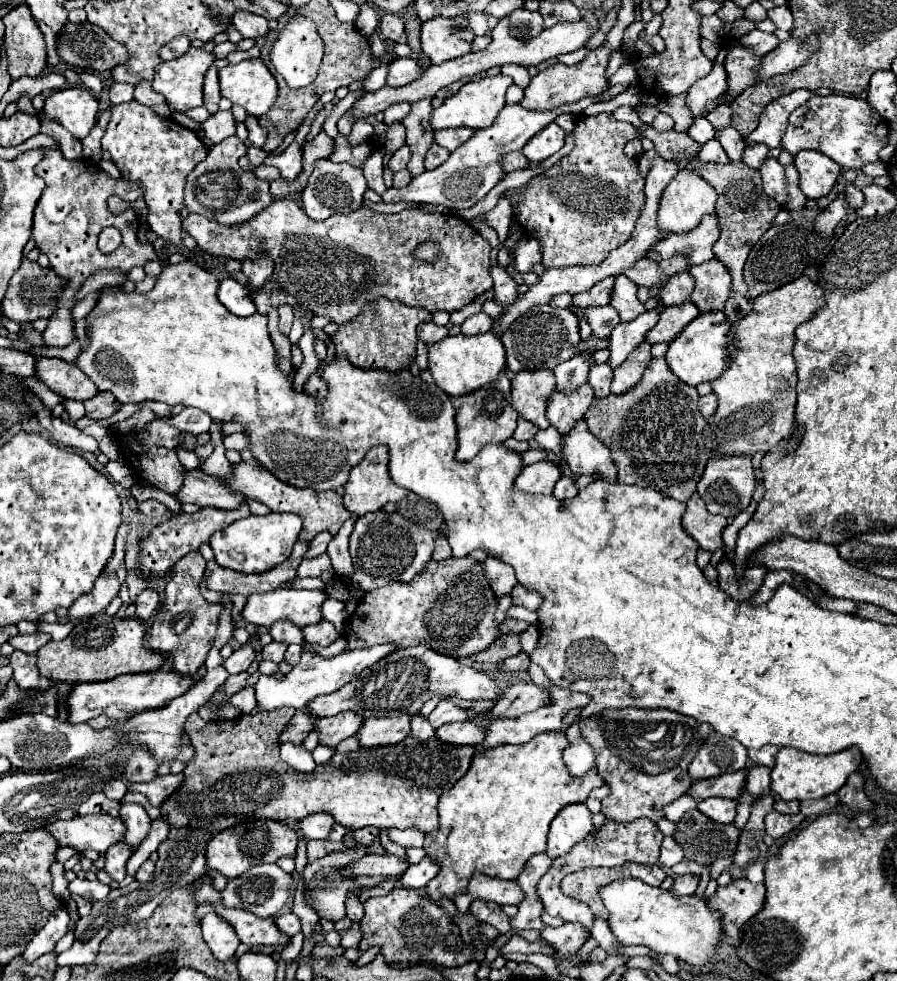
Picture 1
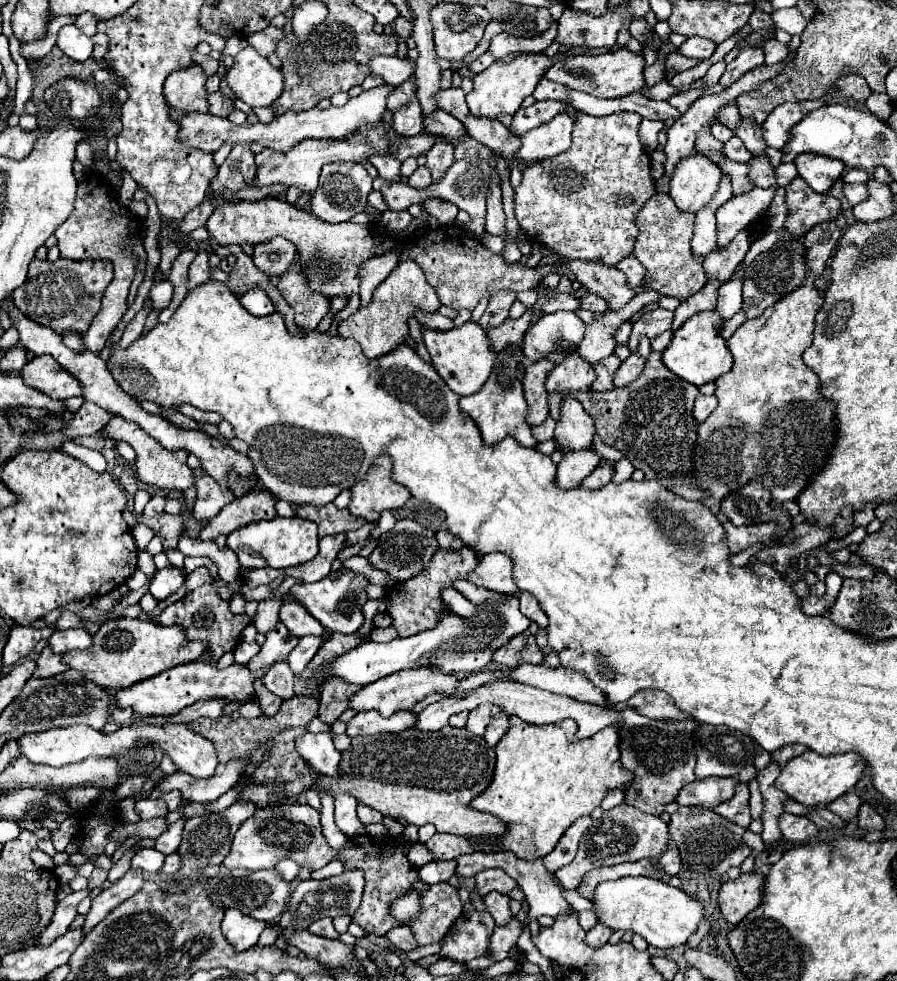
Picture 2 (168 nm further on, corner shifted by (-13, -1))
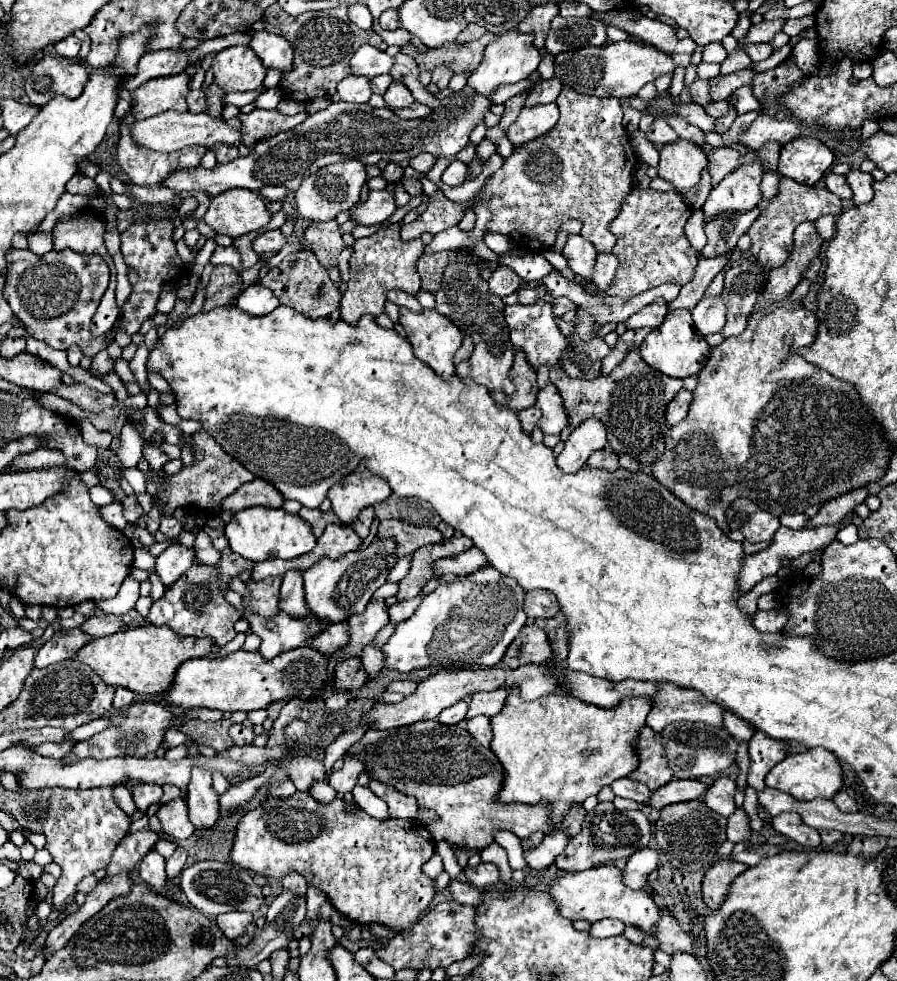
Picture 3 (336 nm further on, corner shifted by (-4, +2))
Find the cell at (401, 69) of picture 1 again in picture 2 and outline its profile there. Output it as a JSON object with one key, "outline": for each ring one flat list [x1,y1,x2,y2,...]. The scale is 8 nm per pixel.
{"outline":[[376,55,370,59,370,71,380,75,388,85,400,85,406,79,412,77,414,65,410,59,400,59,400,57,386,57,386,55]]}

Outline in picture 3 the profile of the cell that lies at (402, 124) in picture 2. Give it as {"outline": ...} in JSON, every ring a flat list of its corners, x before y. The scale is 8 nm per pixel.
{"outline":[[393,82,389,86,389,92,385,92,383,98,385,98,385,104,391,110,401,110,401,108,407,108,407,106,411,106,415,102,413,96,411,96,411,92,401,82]]}

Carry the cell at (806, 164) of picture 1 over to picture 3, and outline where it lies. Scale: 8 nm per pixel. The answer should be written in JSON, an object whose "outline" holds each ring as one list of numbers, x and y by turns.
{"outline":[[803,136,791,140,789,144,785,144,785,148,781,148,779,174,793,178,799,184,813,186,831,168,833,160,833,152,821,140,813,136]]}

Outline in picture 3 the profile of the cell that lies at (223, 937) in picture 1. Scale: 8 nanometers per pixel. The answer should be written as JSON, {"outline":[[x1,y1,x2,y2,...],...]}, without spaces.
{"outline":[[227,912,217,916,217,926,229,940,241,938,251,922,253,922,253,914,249,912]]}

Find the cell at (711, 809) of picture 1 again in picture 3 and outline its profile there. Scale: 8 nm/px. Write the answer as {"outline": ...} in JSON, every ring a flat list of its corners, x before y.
{"outline":[[721,776,717,778,711,788,707,790,703,802,717,814,721,816,731,816,735,812,735,800,733,800,733,792,735,792,735,780,731,776]]}

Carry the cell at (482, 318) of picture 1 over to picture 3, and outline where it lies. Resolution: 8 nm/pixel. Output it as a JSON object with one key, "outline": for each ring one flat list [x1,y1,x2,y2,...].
{"outline":[[499,266,497,272,491,274,491,278,489,278,489,292,493,296,505,298,505,296,509,296,509,294,513,294,517,290,519,290,519,276,511,268]]}

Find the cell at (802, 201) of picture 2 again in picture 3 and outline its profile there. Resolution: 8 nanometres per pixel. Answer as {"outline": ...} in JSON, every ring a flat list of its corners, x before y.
{"outline":[[783,176,779,182,777,196,771,200,767,210,761,212,761,216,753,222,753,226,747,232,751,236,751,252,761,262,763,268,777,268,789,258,789,252,793,250,793,230,801,222,817,220,825,214,837,216,839,212,841,212,841,198,839,196,827,192,825,188,805,186,805,184,795,182,793,178]]}

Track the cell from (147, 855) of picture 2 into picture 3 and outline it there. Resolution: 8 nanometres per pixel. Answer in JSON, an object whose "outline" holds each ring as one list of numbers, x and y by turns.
{"outline":[[149,850,147,856,139,862,139,876,151,884,157,892,169,894,167,876,165,876,165,860,157,850]]}

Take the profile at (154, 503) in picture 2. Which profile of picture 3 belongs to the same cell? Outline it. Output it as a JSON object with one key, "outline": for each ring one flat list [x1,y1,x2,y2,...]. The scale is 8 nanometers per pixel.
{"outline":[[127,496,127,498,123,500,123,512,125,512,127,522,131,522,131,524,143,514,143,508,141,508,141,504,137,502,137,496]]}

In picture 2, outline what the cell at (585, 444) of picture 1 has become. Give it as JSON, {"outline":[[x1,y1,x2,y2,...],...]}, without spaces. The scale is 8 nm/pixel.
{"outline":[[566,397,560,405,560,419,554,431,554,439,558,441,558,445,568,447,570,451,588,449,592,447,594,433,594,421,584,411,584,407,576,399]]}

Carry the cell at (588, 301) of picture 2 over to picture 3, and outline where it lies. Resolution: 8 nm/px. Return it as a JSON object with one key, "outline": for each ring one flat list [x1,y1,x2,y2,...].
{"outline":[[557,298,555,304,553,304,555,316,563,316,565,312,575,312,575,310,577,310,577,304,571,302,569,298]]}

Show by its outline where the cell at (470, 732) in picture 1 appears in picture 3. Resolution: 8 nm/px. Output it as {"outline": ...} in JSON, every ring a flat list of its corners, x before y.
{"outline":[[497,690,497,692,475,692,471,702,469,702,469,712,467,712,467,720,471,720,473,716,489,716,493,718,501,708,503,702,507,698,505,690]]}

